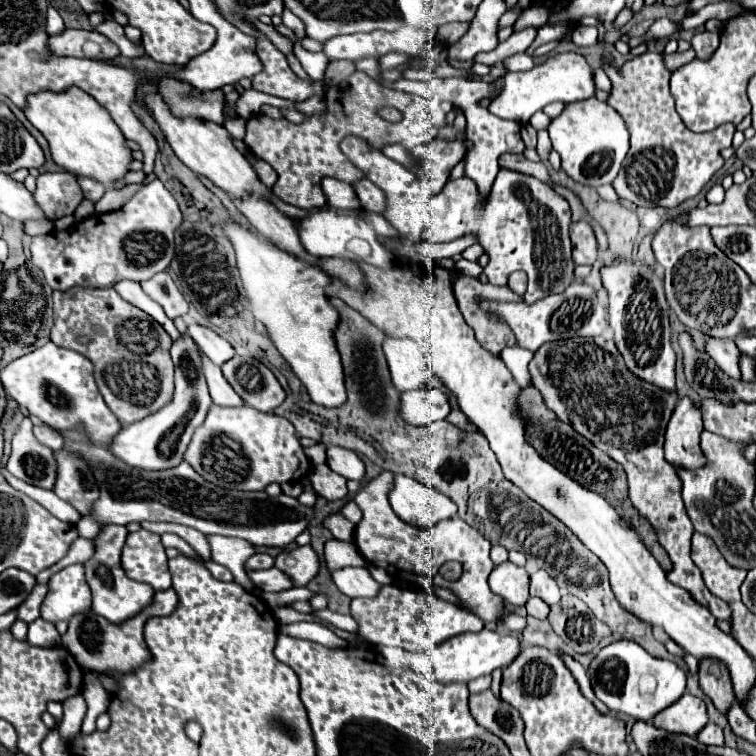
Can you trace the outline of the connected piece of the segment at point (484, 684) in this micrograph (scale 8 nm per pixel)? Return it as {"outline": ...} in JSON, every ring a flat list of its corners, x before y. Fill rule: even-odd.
{"outline":[[491,675,481,676,475,680,472,680,468,683,468,689,471,694,479,693,484,691,491,686]]}

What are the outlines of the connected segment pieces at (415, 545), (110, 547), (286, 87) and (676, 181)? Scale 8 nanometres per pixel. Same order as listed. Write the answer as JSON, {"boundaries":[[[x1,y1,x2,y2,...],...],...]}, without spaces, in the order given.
{"boundaries":[[[381,472,367,486,363,486,355,496,355,504,363,512,363,520,357,524,355,530,355,542,359,552,365,556,365,560,385,570,389,570,389,566,395,566,399,570,427,574,427,576,423,575,424,591,431,591,434,587,433,582,437,586,443,586,445,580,439,576,439,568,449,560,457,560,463,566,463,574,459,580,451,582,451,590,461,598,467,610,471,610,485,622,499,620,507,610,503,608,503,600,499,600,499,596,491,592,487,582,493,570,493,562,489,558,491,542,485,540,483,534,479,534,475,528,471,528,467,522,463,522,457,516,451,518,451,522,441,522,435,530,415,530,415,526,407,526,391,510,389,504,391,488,393,488,393,474]],[[113,524,103,526,93,540,93,544,95,544,93,558,83,564,85,566,85,578,87,578,87,584,91,588,91,600,93,600,91,606,97,614,105,616,113,624,121,624,127,618,133,618,137,612,141,612,145,606,149,606,153,600,151,586,147,586,145,582,131,580,123,572,121,548,125,544,125,538,127,538,127,528,113,526]],[[257,38,256,53,263,64,263,70,251,78,253,90,291,102,303,102,315,94,325,94,325,82,305,82,297,78,289,68,285,54,279,52,269,38]],[[645,52,629,62,625,62,621,66,621,70,615,66,609,66,609,64,603,64,601,68,605,70,605,74,613,82,613,92,607,100,607,104,613,106,623,116,623,120,627,122,627,128,631,132,631,150,623,162,623,170,619,172,619,176,613,182,619,198,633,202,635,206,643,206,643,208,655,208,655,206,677,208,685,200,697,196,701,192,701,188,713,178,713,174,723,168,725,160,721,156,721,150,731,146,735,126,723,124,723,126,719,126,711,132,705,132,705,134,691,132,683,124,681,116,675,110,675,100,669,92,671,70,665,66,663,54,659,54,659,52]]]}

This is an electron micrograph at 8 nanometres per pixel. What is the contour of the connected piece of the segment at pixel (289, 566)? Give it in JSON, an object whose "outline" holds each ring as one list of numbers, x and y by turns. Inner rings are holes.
{"outline":[[311,546,281,552,275,558,275,566,289,574,297,586,307,586,319,574,319,558]]}

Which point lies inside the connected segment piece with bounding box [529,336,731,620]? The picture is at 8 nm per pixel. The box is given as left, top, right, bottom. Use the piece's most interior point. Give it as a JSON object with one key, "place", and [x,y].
{"place":[584,381]}

